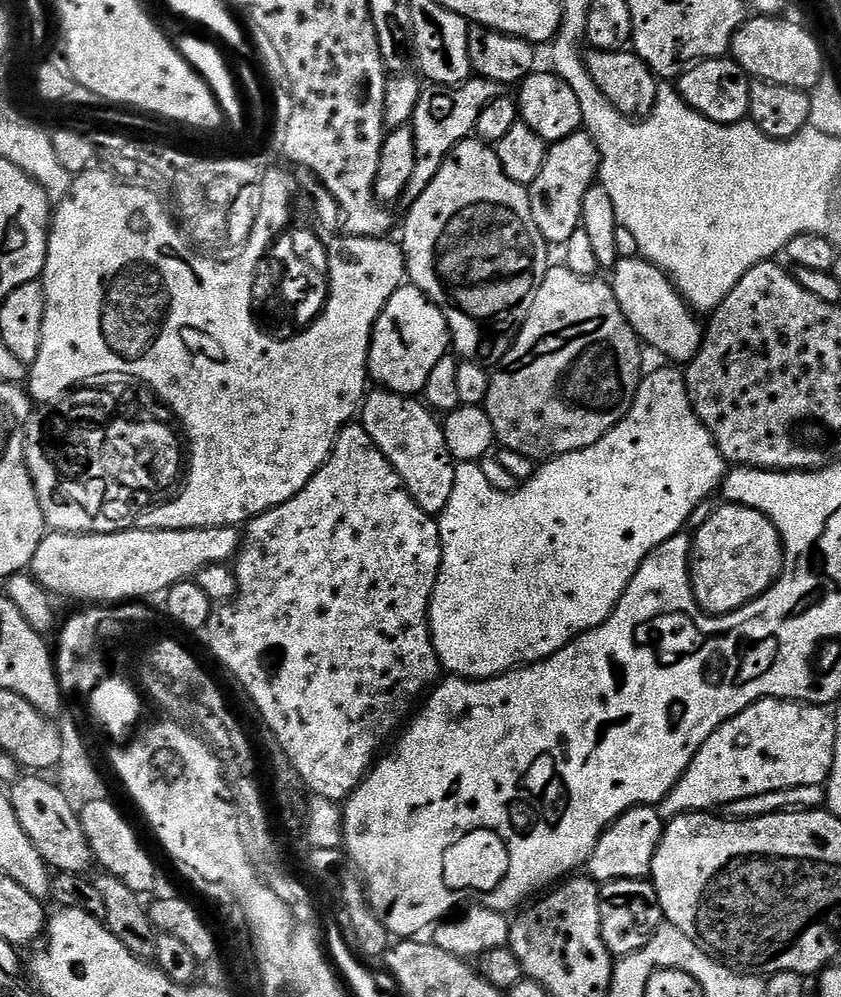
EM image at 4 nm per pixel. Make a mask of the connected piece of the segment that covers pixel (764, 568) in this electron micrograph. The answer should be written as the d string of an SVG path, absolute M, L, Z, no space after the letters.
M731 502L721 503L721 507L716 509L697 530L695 536L693 534L690 549L689 549L689 572L691 574L692 593L695 596L696 604L708 615L725 616L731 612L736 612L739 608L744 608L750 601L756 600L765 593L766 590L776 584L777 578L781 576L781 571L784 568L784 545L783 540L777 532L777 528L764 514L753 507L747 507L744 504L734 504Z

